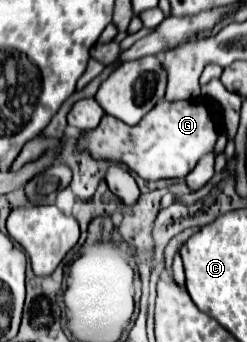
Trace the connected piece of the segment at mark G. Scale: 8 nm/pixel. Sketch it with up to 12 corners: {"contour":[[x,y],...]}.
{"contour":[[212,108],[104,116],[80,148],[144,180],[184,178],[216,144]]}

